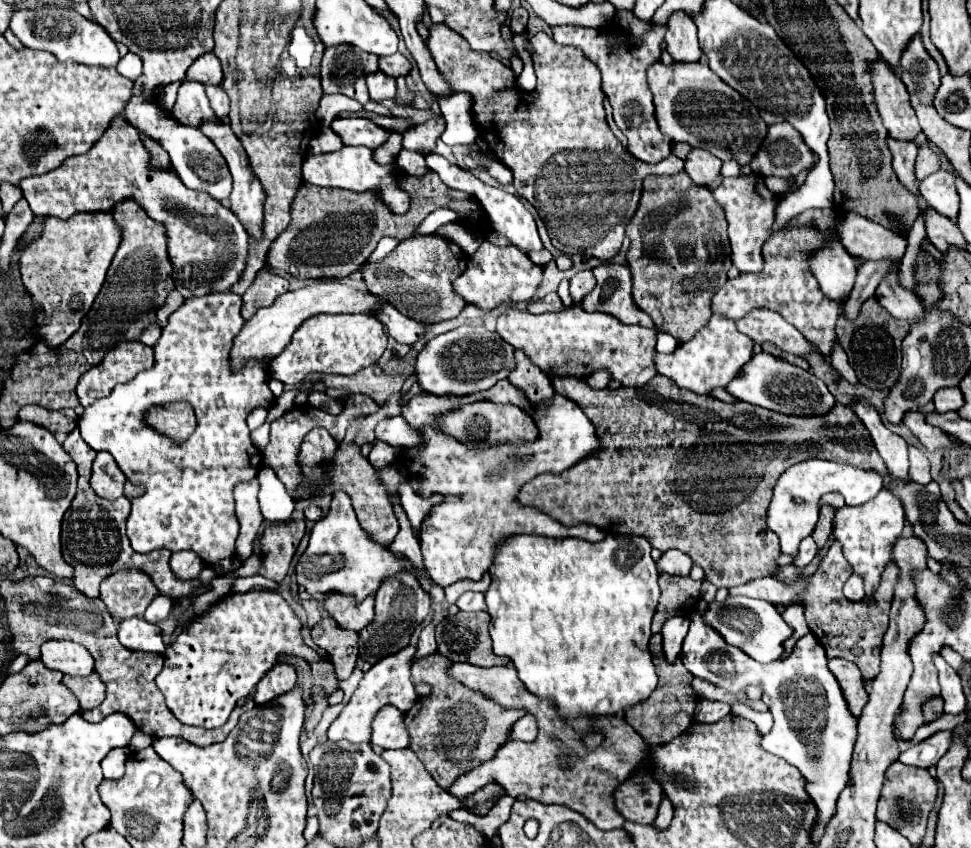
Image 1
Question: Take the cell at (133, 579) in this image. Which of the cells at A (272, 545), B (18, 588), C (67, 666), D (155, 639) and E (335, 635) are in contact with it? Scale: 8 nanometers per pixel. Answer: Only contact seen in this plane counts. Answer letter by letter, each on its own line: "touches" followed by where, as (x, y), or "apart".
A: apart
B: touches (107, 609)
C: apart
D: touches (129, 617)
E: apart

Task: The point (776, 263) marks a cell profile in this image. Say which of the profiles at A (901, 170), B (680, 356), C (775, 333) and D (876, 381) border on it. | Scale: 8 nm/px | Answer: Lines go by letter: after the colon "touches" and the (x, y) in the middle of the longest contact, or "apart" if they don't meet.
A: apart
B: touches (725, 316)
C: touches (785, 320)
D: touches (835, 327)

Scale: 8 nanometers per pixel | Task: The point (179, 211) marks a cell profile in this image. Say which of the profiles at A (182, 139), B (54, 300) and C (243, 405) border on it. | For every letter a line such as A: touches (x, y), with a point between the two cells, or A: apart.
A: touches (195, 189)
B: touches (76, 214)
C: touches (204, 294)

